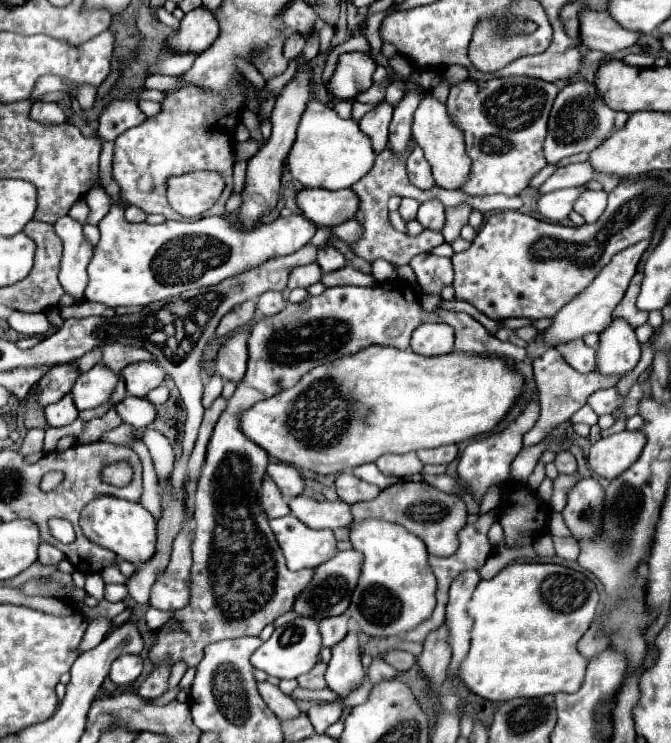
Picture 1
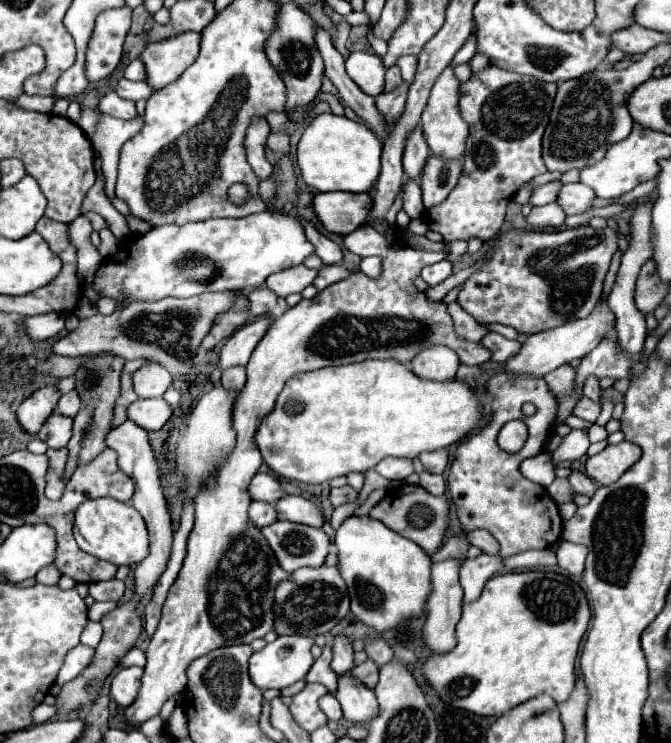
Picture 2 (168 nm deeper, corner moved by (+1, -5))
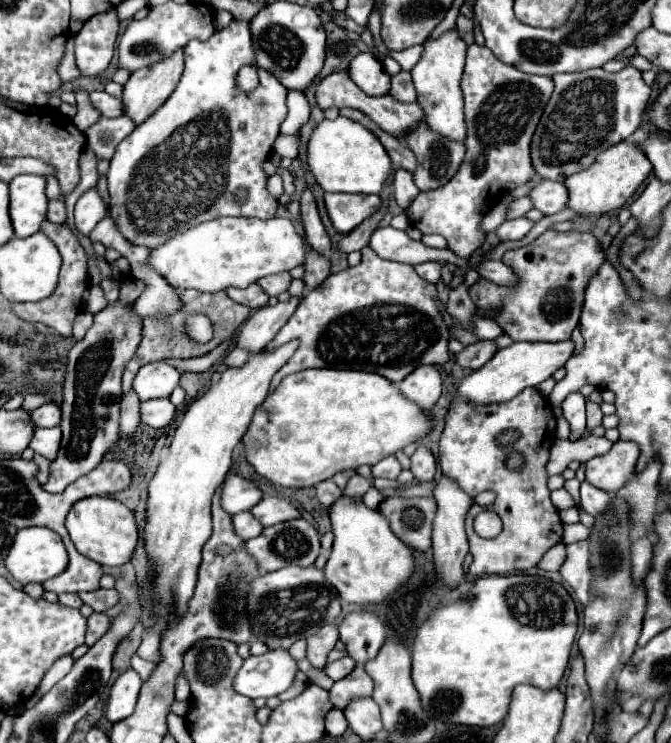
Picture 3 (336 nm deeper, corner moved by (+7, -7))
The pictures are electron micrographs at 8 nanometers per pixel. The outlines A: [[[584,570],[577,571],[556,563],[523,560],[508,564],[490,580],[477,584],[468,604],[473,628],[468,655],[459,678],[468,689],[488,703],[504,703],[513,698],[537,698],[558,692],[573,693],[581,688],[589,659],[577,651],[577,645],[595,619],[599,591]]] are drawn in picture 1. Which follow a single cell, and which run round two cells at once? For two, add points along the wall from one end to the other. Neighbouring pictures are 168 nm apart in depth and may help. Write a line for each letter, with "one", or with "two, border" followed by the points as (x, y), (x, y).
A: one

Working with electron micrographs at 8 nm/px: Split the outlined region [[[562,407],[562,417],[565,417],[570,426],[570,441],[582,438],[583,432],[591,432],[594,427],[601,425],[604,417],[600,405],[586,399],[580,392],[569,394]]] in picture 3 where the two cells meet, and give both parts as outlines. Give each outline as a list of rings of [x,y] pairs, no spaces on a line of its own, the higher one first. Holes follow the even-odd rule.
[[[580,392],[569,394],[562,407],[562,417],[565,417],[570,426],[570,441],[582,438],[586,430],[586,397]]]
[[[586,399],[586,430],[591,432],[594,427],[601,425],[603,417],[604,413],[602,413],[600,405]]]

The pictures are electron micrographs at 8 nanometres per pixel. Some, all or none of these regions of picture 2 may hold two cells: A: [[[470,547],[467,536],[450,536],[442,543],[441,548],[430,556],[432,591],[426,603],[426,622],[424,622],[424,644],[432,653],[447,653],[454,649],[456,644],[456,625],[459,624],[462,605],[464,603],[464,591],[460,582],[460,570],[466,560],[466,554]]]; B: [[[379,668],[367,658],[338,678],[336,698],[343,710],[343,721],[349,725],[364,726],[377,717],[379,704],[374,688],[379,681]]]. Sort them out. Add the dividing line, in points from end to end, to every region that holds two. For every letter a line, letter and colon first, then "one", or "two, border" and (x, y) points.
A: two, border (463, 560), (451, 557), (432, 563)
B: two, border (349, 673), (361, 681), (373, 690)

